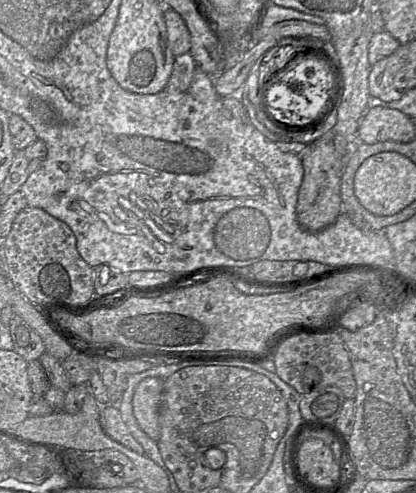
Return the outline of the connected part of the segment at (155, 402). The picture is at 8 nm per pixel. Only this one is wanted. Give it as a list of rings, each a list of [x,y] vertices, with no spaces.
[[[158,377],[143,379],[137,385],[132,400],[138,425],[154,441],[160,438],[159,407],[164,380]]]

